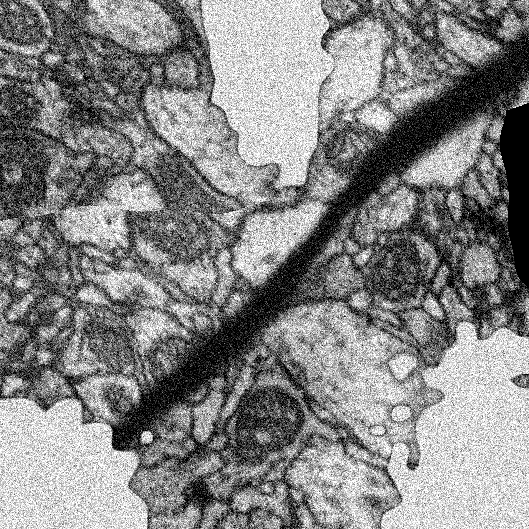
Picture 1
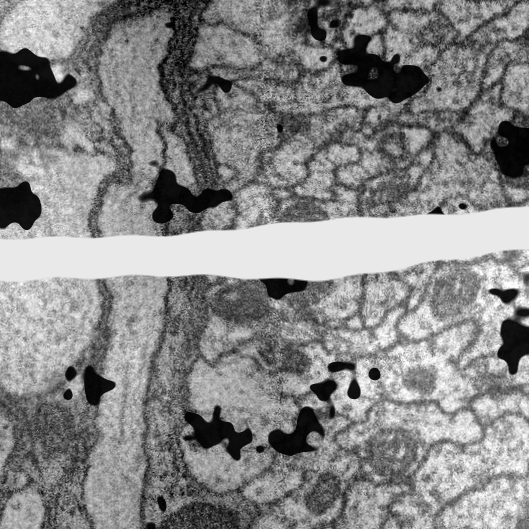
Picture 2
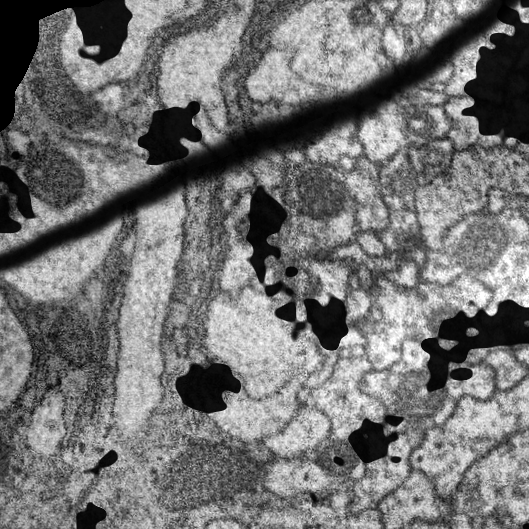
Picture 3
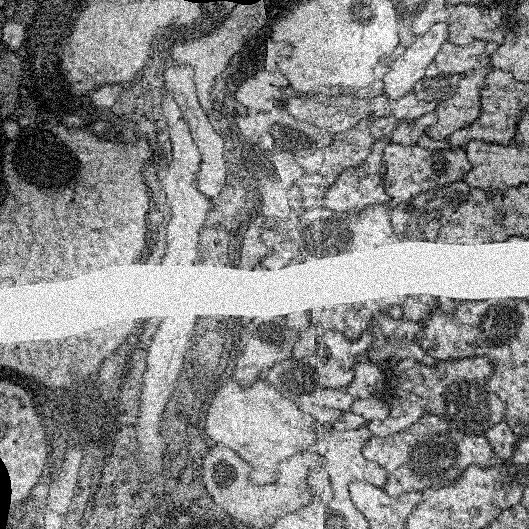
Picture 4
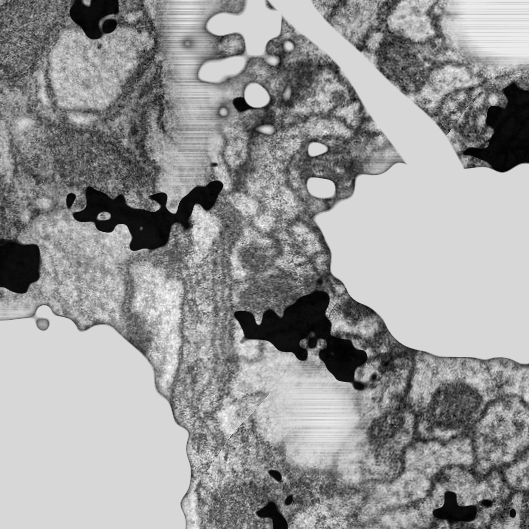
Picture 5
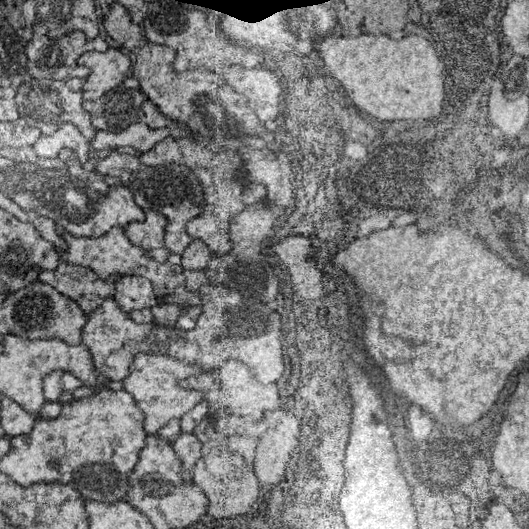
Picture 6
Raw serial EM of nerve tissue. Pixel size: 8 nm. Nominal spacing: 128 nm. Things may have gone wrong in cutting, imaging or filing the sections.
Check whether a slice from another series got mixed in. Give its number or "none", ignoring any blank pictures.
1

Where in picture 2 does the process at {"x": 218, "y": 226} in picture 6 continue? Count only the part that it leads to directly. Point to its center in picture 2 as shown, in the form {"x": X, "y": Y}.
{"x": 245, "y": 130}

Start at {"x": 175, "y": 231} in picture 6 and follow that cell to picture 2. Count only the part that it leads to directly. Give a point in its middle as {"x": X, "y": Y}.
{"x": 287, "y": 167}

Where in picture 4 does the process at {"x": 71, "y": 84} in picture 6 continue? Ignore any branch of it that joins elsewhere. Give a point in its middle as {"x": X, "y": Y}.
{"x": 451, "y": 59}

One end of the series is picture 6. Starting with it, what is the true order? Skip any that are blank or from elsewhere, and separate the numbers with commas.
6, 5, 2, 3, 4

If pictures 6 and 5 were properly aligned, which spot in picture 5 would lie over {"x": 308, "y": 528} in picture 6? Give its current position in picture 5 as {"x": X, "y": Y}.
{"x": 240, "y": 486}

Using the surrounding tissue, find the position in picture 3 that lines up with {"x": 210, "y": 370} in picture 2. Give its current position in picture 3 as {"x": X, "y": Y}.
{"x": 236, "y": 309}

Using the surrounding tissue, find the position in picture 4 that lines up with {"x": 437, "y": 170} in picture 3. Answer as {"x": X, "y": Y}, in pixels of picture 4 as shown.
{"x": 456, "y": 208}

